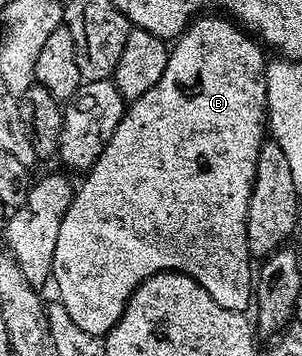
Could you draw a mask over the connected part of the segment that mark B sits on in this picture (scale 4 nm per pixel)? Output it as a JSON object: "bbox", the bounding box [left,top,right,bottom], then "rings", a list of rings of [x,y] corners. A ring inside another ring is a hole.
{"bbox":[51,16,269,338],"rings":[[[224,16],[197,17],[169,49],[166,72],[162,72],[162,80],[158,80],[158,84],[154,84],[154,88],[150,88],[146,96],[131,99],[122,120],[114,128],[114,132],[108,135],[102,156],[96,158],[92,169],[83,175],[84,183],[73,193],[72,202],[61,220],[58,244],[54,248],[51,281],[56,282],[56,290],[60,293],[57,294],[59,302],[64,305],[66,312],[70,312],[70,320],[74,320],[74,324],[78,324],[82,332],[90,332],[90,336],[95,338],[108,334],[110,328],[118,324],[128,303],[128,296],[138,288],[138,284],[167,270],[189,274],[198,284],[202,284],[202,288],[206,288],[206,292],[210,292],[210,296],[214,296],[214,300],[218,300],[218,304],[222,304],[222,308],[244,312],[247,311],[247,306],[249,309],[253,305],[254,262],[248,252],[246,218],[252,185],[256,179],[258,156],[262,144],[266,141],[266,127],[269,125],[266,57],[264,58],[263,52],[265,53],[258,45],[257,39],[245,33],[235,21]]]}

